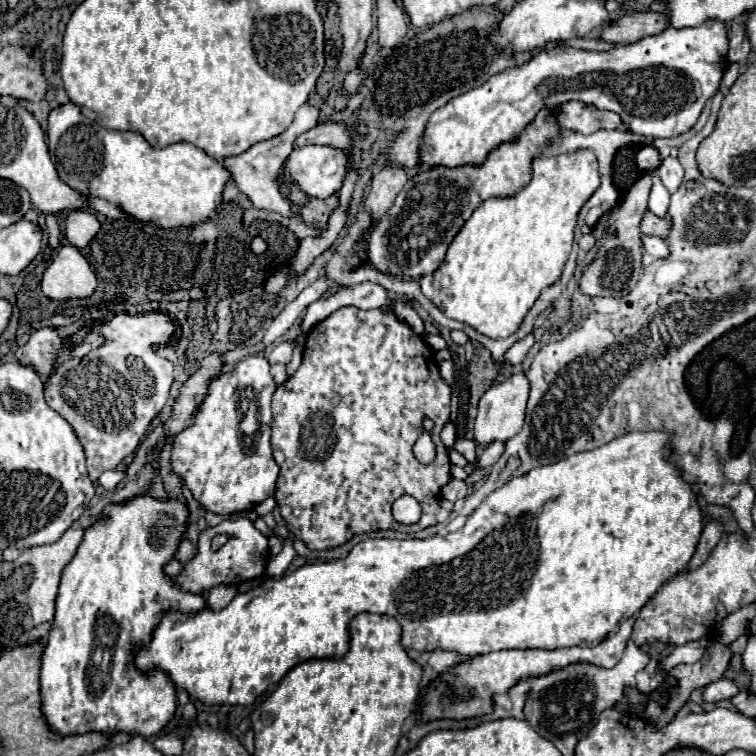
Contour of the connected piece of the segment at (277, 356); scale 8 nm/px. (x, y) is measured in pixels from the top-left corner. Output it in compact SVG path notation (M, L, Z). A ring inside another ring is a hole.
M286 340L282 344L278 344L270 354L268 354L268 362L276 364L276 362L284 362L288 364L292 360L292 350L294 350L294 342Z

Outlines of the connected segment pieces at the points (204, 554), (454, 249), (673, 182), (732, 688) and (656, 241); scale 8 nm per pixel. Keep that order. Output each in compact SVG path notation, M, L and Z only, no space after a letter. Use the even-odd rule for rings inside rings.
M238 518L238 520L226 520L214 528L206 528L200 532L200 542L198 542L198 552L196 556L186 564L186 570L176 578L178 586L196 592L196 594L206 594L214 586L220 584L242 584L256 580L264 574L264 568L268 564L268 540L262 536L254 524L248 518ZM216 534L230 534L232 538L218 550L212 552L210 542Z
M588 148L568 152L562 156L536 156L532 160L532 180L516 194L506 198L490 198L474 210L470 220L460 228L448 246L446 258L432 274L430 300L448 316L458 322L470 324L480 334L490 338L506 338L514 334L532 308L540 290L554 284L564 268L572 248L574 228L580 208L600 188L598 160Z
M664 158L656 172L658 172L662 184L666 186L666 190L668 190L670 194L674 194L674 192L680 188L684 172L682 172L682 166L680 166L680 162L678 162L676 158Z
M716 680L716 682L710 682L706 688L704 688L704 702L718 702L718 700L728 700L732 696L738 694L738 686L732 682L732 680Z
M642 236L642 244L644 244L644 252L652 254L654 258L668 258L670 250L668 244L662 238L656 236Z

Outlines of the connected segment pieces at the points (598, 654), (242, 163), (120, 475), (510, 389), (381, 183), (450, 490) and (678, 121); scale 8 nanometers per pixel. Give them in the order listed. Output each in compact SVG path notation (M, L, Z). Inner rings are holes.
M628 618L620 624L618 632L598 646L572 646L572 648L558 648L558 650L500 650L482 656L474 656L472 660L454 666L450 672L444 672L436 678L426 694L426 706L420 710L422 720L438 720L438 718L472 718L482 716L492 710L492 694L504 694L510 686L518 680L530 676L548 674L552 668L562 668L572 662L590 662L602 668L612 668L620 662L622 652L630 640L634 626L634 618Z
M306 102L298 112L296 112L296 118L294 122L280 134L280 136L274 136L270 140L264 140L264 142L258 142L254 144L252 148L248 148L246 152L238 154L238 156L230 156L230 158L224 158L220 160L220 164L230 172L230 180L236 184L236 188L246 194L250 198L250 202L254 204L254 208L258 210L270 210L270 212L278 212L280 216L284 218L294 218L294 210L290 206L290 202L280 194L280 188L276 184L276 176L278 176L278 170L282 168L284 160L288 158L288 154L292 152L292 142L296 140L296 136L300 136L302 132L314 128L320 120L320 108L316 108L314 104Z
M114 468L114 470L106 470L106 472L98 478L98 484L100 484L104 490L114 490L124 478L126 478L126 468Z
M514 372L504 382L492 384L488 388L488 392L484 392L484 396L480 398L480 404L478 404L478 416L476 416L476 426L474 426L474 440L478 444L490 444L494 440L506 442L512 436L516 436L522 430L522 426L524 426L528 394L530 394L530 382L526 380L524 372Z
M382 168L372 178L370 194L364 200L364 210L370 214L372 222L378 222L394 204L398 192L408 182L404 168Z
M450 480L444 488L442 488L442 496L450 502L456 502L456 500L464 500L468 496L468 486L466 482L460 482L460 480Z
M706 20L706 24L698 28L666 28L662 34L642 38L640 42L626 44L626 46L614 46L606 52L588 52L588 50L576 50L568 46L554 46L550 50L542 50L532 60L528 60L522 66L506 68L486 84L472 88L470 92L464 92L462 96L456 96L446 106L438 108L422 136L422 148L420 148L420 164L424 168L458 168L458 166L478 166L486 162L486 156L498 148L504 142L518 140L520 132L534 120L534 116L542 108L556 108L560 104L566 104L570 100L582 100L584 104L594 104L596 108L616 112L626 128L640 136L650 138L672 138L678 134L688 132L700 112L704 110L704 104L716 94L724 68L726 68L726 48L728 48L728 34L726 26L718 20Z

